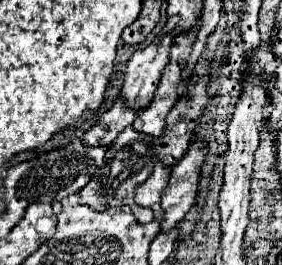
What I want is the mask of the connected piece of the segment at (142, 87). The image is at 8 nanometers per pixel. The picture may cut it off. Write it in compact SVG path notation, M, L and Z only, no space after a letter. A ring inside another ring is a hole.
M174 34L156 36L152 44L142 50L136 50L126 64L122 96L128 106L140 110L150 104L154 98L160 74L164 72L164 64L168 64L168 50L174 42Z

